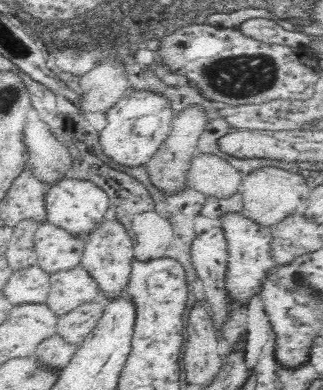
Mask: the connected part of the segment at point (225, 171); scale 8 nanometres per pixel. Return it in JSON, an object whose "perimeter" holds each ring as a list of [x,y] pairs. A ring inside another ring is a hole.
{"perimeter":[[[197,152],[192,158],[190,169],[186,173],[187,185],[196,191],[203,193],[204,196],[216,197],[218,199],[227,199],[239,193],[240,183],[243,179],[241,170],[236,170],[230,162],[209,153]]]}

